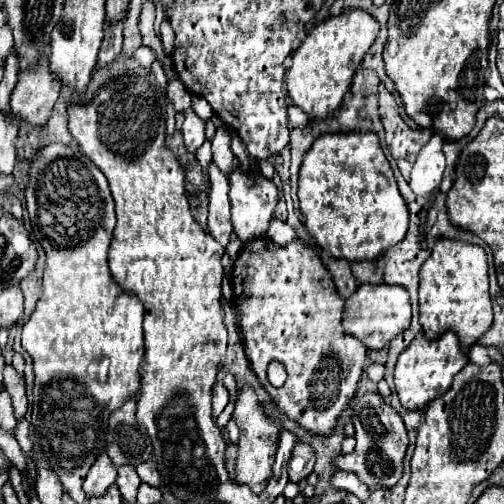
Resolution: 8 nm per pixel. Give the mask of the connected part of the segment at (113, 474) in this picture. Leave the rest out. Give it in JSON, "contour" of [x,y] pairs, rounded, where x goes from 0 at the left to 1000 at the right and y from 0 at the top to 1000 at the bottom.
{"contour":[[[200,901],[188,921],[181,925],[181,937],[169,948],[165,972],[173,984],[200,984],[212,976],[212,968],[228,956],[232,948],[232,929],[220,921],[220,909],[212,901]]]}

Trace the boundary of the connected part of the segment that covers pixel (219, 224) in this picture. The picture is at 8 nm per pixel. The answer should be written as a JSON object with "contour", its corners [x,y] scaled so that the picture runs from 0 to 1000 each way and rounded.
{"contour":[[[417,327],[419,393],[415,393],[415,464],[438,484],[454,484],[458,405],[454,405],[454,357],[429,327]]]}

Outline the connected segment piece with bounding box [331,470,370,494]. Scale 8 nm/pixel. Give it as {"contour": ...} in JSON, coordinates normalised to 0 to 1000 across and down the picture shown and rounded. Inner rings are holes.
{"contour":[[[679,933],[669,935],[661,942],[661,968],[675,974],[685,976],[732,976],[730,966],[724,960],[716,960],[712,956],[710,946],[696,938],[696,937],[685,937]],[[720,968],[720,972],[716,972]]]}

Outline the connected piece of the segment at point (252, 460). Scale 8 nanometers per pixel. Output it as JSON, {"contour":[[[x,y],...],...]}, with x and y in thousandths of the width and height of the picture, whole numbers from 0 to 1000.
{"contour":[[[486,762],[474,770],[466,810],[462,810],[462,833],[474,849],[474,889],[470,889],[470,960],[490,960],[506,980],[518,980],[530,964],[530,952],[538,948],[542,917],[546,917],[546,897],[554,885],[554,857],[558,849],[550,845],[546,829],[526,825],[526,813],[506,782],[506,774]]]}

